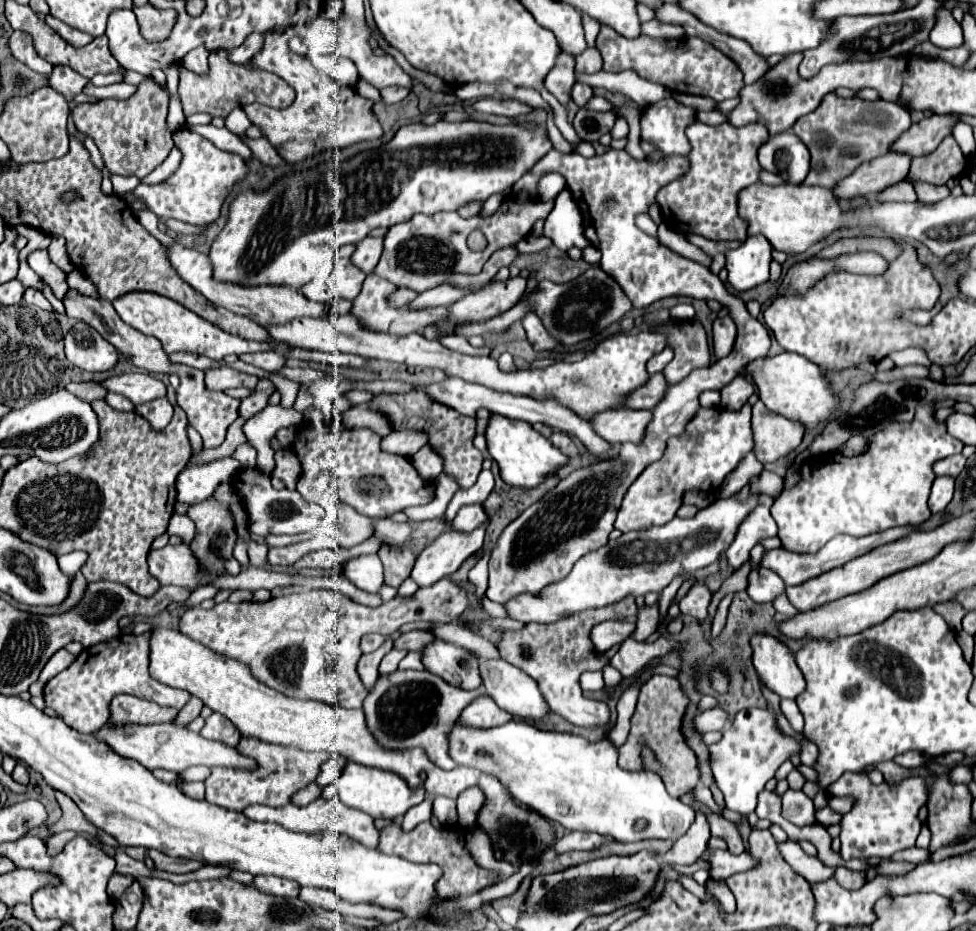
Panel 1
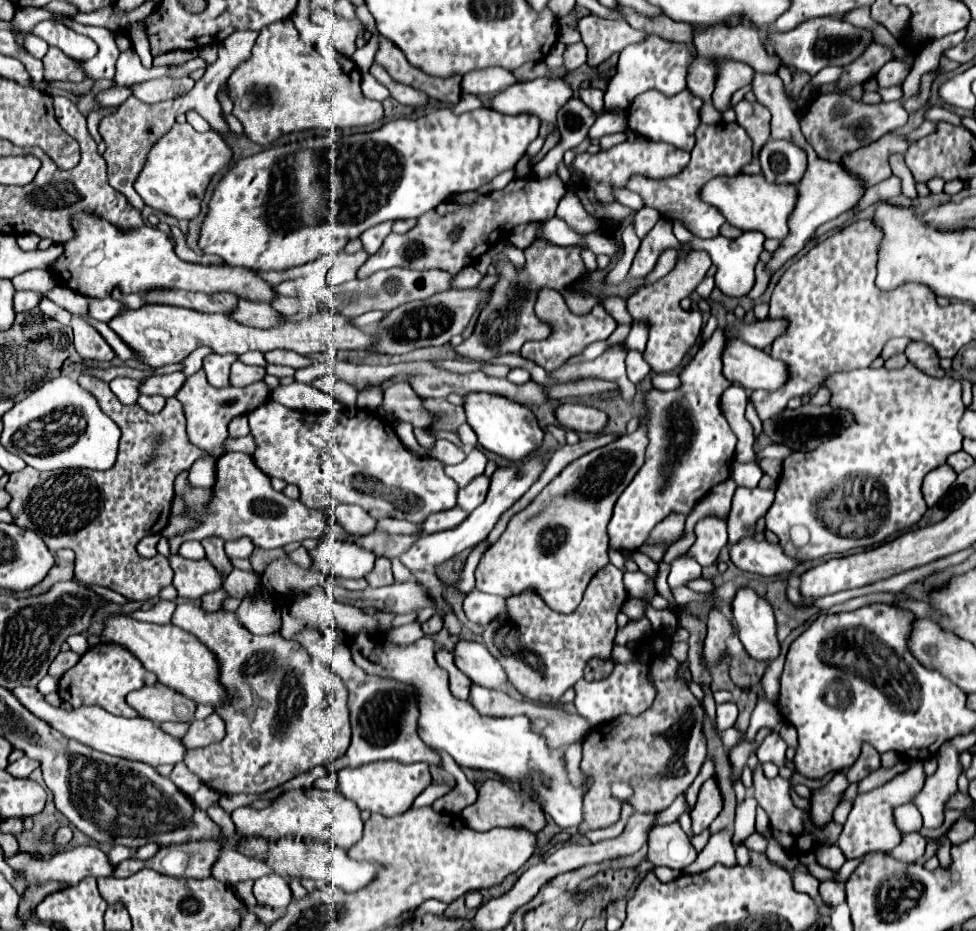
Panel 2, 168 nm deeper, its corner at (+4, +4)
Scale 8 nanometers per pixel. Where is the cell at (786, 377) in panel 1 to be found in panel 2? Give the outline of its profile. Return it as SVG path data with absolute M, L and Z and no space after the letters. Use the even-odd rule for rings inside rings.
M725 338L721 352L723 376L747 390L777 390L787 380L787 366L773 360L759 348L749 346L741 338Z

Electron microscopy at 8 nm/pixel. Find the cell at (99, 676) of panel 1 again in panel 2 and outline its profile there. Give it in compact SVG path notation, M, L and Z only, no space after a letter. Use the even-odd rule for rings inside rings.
M97 644L89 648L67 674L63 674L59 682L59 696L65 702L69 702L73 708L85 706L85 704L97 704L115 716L135 718L140 715L137 715L137 712L125 702L125 696L133 690L151 686L155 682L157 682L155 674L145 670L143 664L125 648L115 644Z

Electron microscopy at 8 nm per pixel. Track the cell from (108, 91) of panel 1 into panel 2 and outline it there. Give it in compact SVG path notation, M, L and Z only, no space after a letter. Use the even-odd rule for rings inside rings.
M189 76L183 78L157 78L149 82L141 82L133 86L133 94L143 102L161 102L169 98L179 98L187 94L195 86L195 80Z

